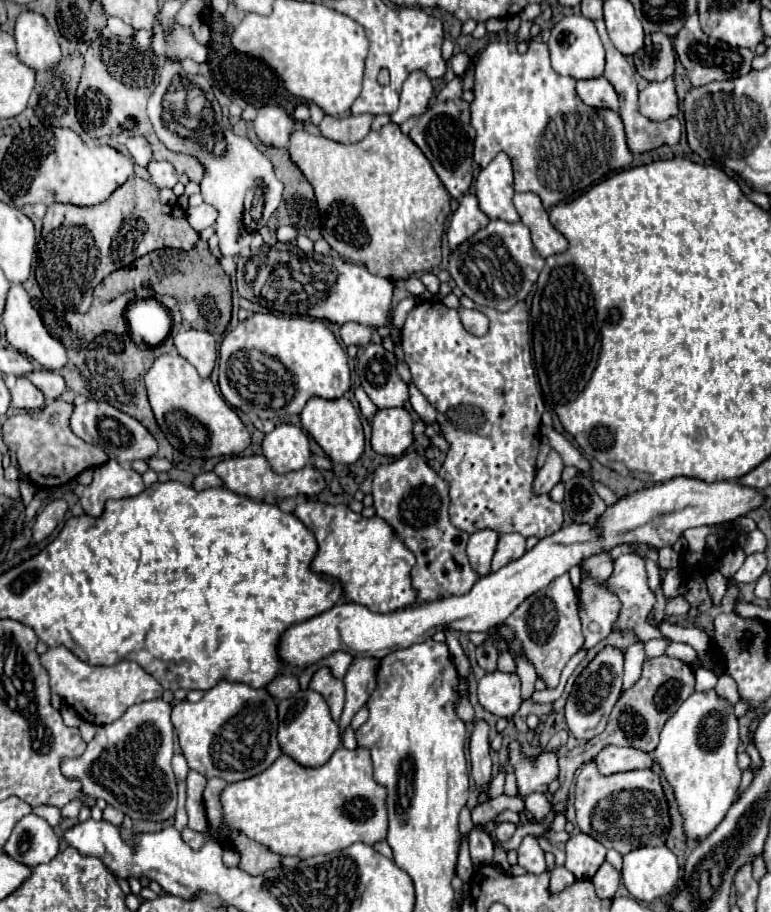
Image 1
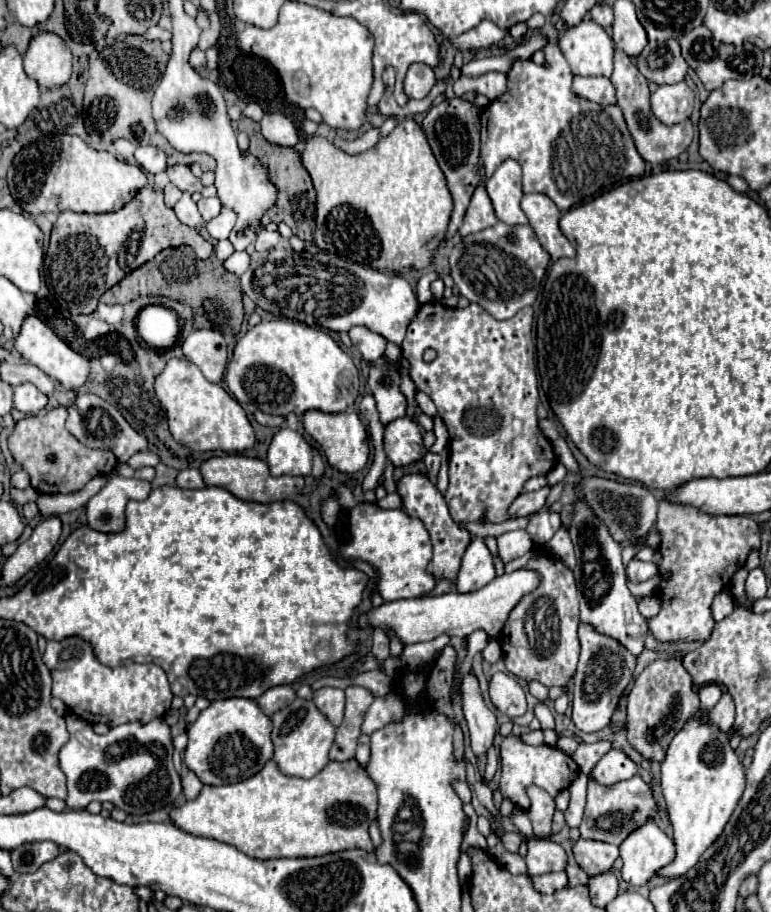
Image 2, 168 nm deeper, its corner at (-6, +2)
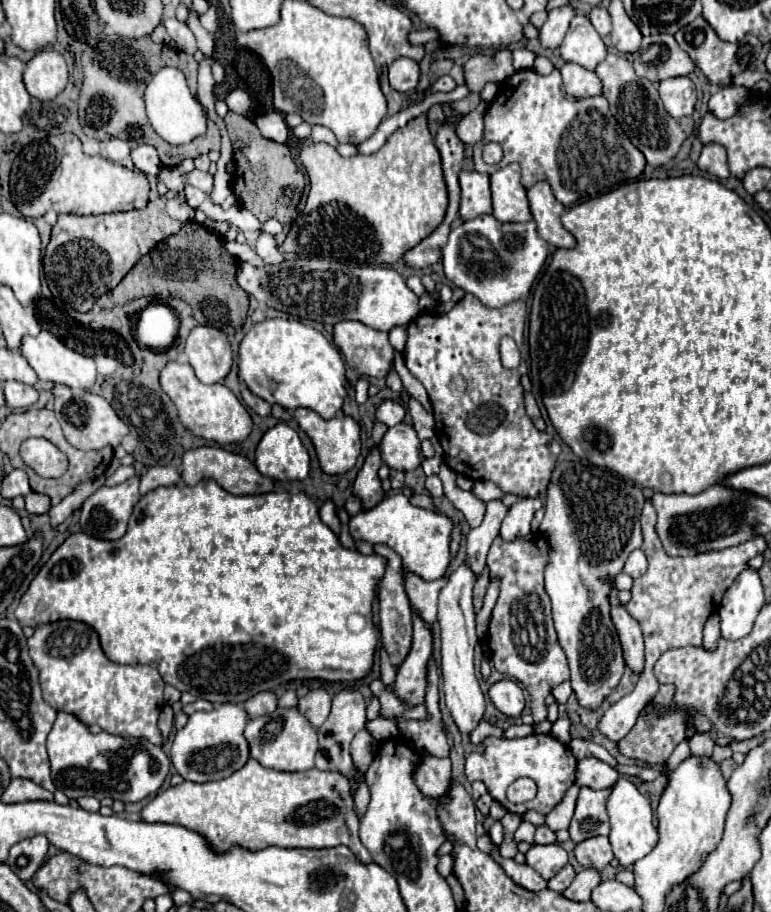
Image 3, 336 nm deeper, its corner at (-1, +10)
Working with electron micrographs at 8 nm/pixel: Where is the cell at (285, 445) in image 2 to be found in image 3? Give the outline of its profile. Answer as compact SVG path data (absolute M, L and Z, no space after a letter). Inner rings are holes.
M277 423L263 435L255 451L255 465L261 475L277 481L307 479L311 471L309 453L287 423Z

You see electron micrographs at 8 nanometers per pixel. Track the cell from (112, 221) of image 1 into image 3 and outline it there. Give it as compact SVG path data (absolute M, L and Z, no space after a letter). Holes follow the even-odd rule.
M151 199L145 209L105 213L101 217L59 215L43 257L43 271L53 297L75 311L89 311L97 297L111 291L127 271L159 241L179 233L181 221L169 217L165 201Z

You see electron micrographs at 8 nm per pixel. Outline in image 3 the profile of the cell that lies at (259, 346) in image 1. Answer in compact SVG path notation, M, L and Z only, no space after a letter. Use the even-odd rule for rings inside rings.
M297 317L266 318L255 323L239 345L239 379L251 393L269 405L279 403L285 409L307 407L323 419L331 419L341 411L345 391L345 361L337 345L323 333Z

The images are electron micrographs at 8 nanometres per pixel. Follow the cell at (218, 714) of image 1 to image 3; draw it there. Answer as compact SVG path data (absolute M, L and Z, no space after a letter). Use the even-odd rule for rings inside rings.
M219 703L213 711L195 711L187 725L177 731L171 747L171 763L177 773L193 783L225 779L249 761L249 743L243 735L249 717L241 705Z

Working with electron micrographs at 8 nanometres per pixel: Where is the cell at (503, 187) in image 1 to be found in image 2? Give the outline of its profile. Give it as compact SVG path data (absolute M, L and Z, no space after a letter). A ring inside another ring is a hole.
M508 159L486 181L488 197L494 205L496 217L506 225L526 225L528 217L520 209L522 199L522 167Z

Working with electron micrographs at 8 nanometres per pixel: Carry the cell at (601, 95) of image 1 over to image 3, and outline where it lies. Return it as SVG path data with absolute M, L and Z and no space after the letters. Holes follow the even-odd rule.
M565 63L561 67L561 75L563 75L563 85L565 91L573 97L593 97L593 95L601 95L601 79L597 77L595 71L589 71L577 63Z

